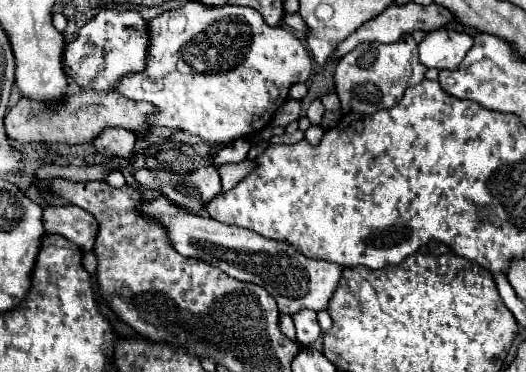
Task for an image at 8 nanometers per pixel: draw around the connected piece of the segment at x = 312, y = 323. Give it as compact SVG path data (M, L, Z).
M299 311L293 315L293 323L295 323L295 331L297 331L297 341L301 345L309 345L313 343L321 329L319 329L319 323L317 323L317 313L315 311Z

